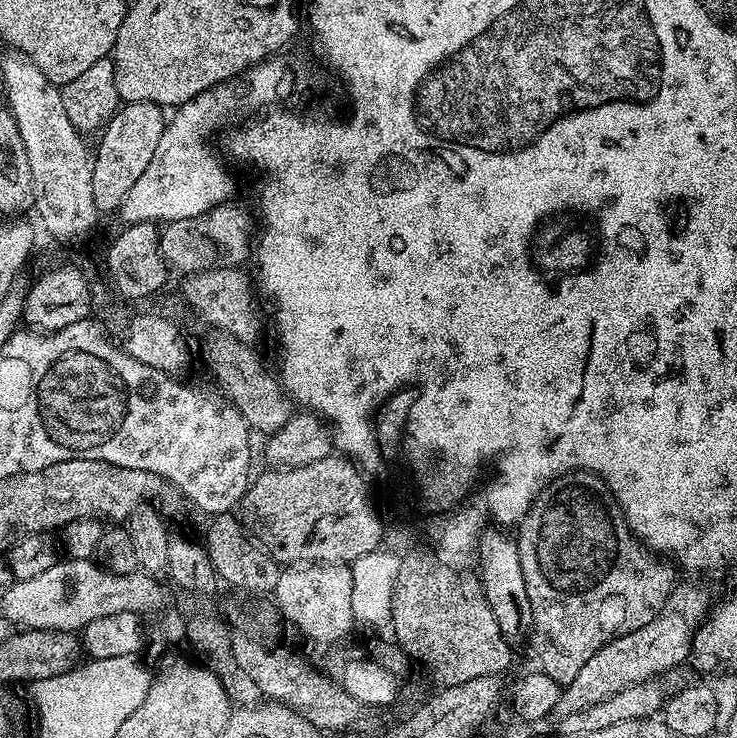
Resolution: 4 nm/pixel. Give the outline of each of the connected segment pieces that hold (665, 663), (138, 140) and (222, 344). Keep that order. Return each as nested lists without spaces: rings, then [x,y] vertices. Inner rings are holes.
[[[684,584],[673,587],[666,606],[646,626],[638,630],[630,630],[630,634],[622,634],[614,638],[582,670],[569,684],[563,685],[561,696],[568,708],[578,708],[583,713],[590,708],[595,709],[614,694],[635,684],[651,681],[651,676],[658,672],[666,672],[682,663],[694,648],[696,630],[704,623],[709,611],[708,592],[696,584]]]
[[[150,102],[125,103],[116,109],[115,114],[104,125],[98,136],[100,145],[97,146],[96,150],[94,148],[92,161],[94,204],[100,214],[115,213],[119,209],[126,194],[130,194],[130,186],[134,186],[134,182],[138,182],[138,177],[146,171],[146,166],[150,166],[150,158],[157,156],[158,138],[162,138],[166,123],[166,112],[165,116],[164,112],[165,109],[159,104],[151,104]]]
[[[209,329],[200,346],[202,358],[214,376],[216,385],[225,399],[231,401],[242,414],[251,431],[269,436],[285,425],[292,415],[291,403],[287,393],[280,387],[279,379],[264,368],[256,358],[255,352],[243,339],[220,329]]]

